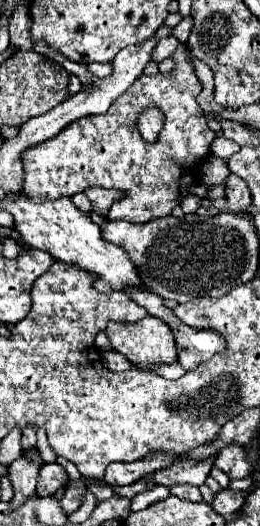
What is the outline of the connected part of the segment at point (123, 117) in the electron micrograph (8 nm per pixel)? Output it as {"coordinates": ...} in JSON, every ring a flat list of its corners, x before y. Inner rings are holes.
{"coordinates":[[185,44,177,48,173,54,173,60,177,62,175,68,169,74,153,74,145,76,141,74,127,92,123,92,105,114,81,118,75,124,71,122,61,134,57,134,51,140,45,140,23,154,23,166,25,166,25,184,23,190,35,198,35,200,53,200,61,196,73,196,77,192,83,192,89,186,101,186,101,188,115,188,123,194,111,208,109,208,109,220,127,220,127,222,149,222,157,216,167,216,175,206,181,204,183,198,191,196,191,188,199,184,201,180,201,166,211,154,211,142,215,140,215,132,207,126,205,112,197,104,197,94,201,92,201,82,191,66,191,62,185,56],[147,108,157,108,163,112,165,122,163,130,159,132,155,142,143,140,139,132,139,116]]}

